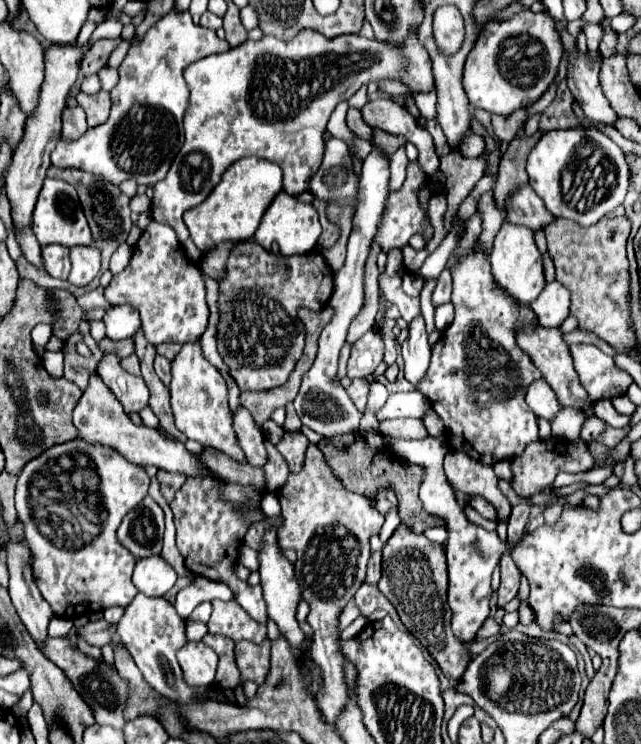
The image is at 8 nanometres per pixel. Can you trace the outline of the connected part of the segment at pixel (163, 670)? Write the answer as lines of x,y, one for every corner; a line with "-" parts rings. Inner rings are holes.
137,594
129,606
125,606
125,612
117,624
117,636
129,650
133,662
141,670
143,678
153,686
161,696
179,700
179,704
191,704
191,702
203,702
203,694
207,688
191,688
183,682
181,668
177,664
175,652
187,644
185,638
185,620
177,616
175,606
165,598
149,598
145,594

